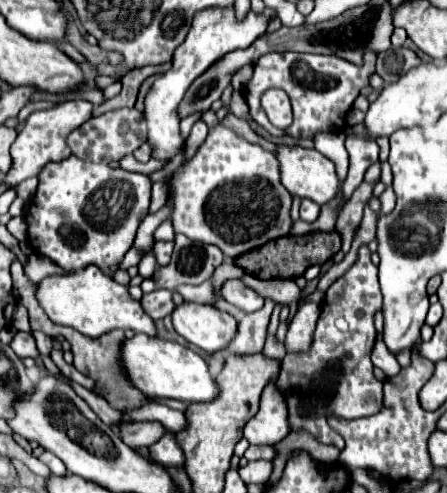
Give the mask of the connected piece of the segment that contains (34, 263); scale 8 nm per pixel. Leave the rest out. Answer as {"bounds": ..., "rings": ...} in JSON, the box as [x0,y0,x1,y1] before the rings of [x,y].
{"bounds":[24,254,70,284],"rings":[[[32,254],[32,256],[28,258],[28,264],[26,264],[24,268],[26,268],[26,270],[24,270],[26,276],[32,278],[34,284],[40,284],[44,278],[54,276],[54,274],[58,274],[58,276],[70,274],[70,272],[66,272],[66,270],[60,270],[54,262],[50,262],[48,258],[44,258],[44,256],[40,256],[40,254]]]}

